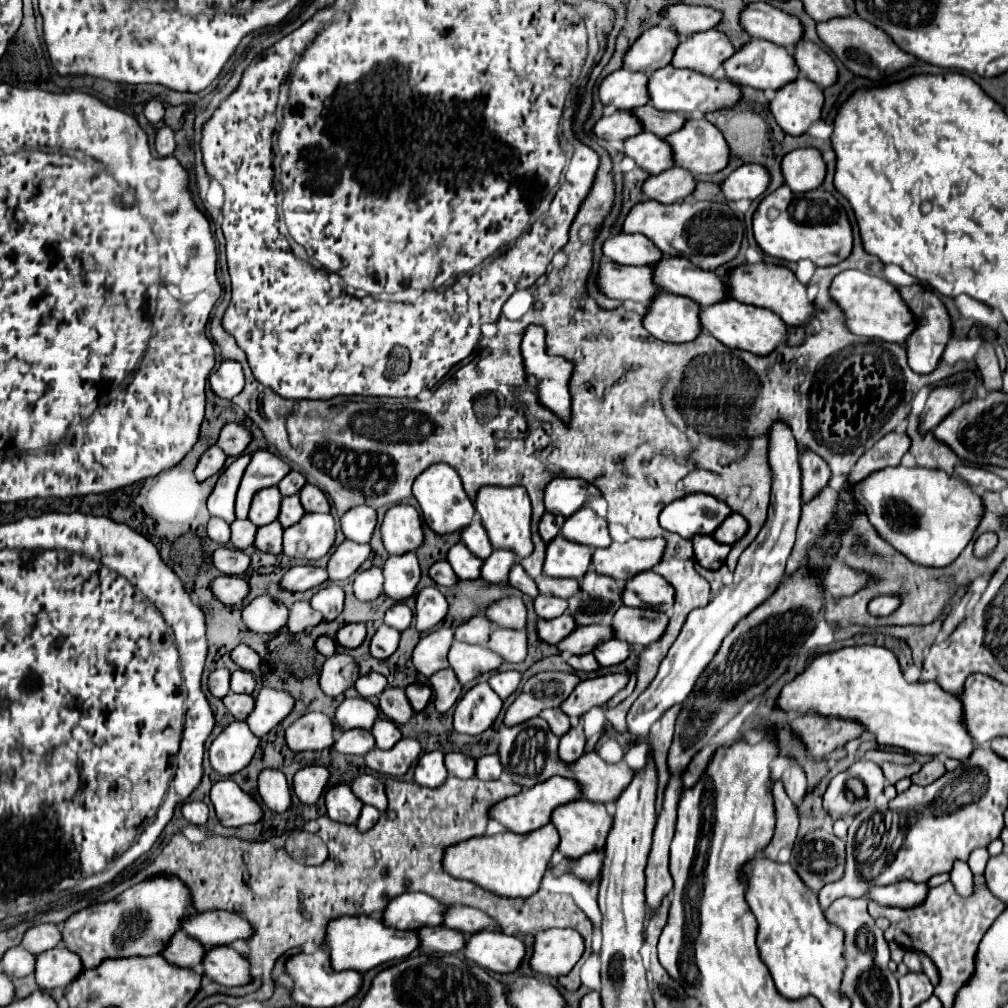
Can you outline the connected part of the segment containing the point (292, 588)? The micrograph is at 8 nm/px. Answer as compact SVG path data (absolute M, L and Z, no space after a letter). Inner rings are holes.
M294 566L282 576L280 588L286 590L286 592L304 592L304 590L310 590L310 588L318 588L326 580L328 580L328 574L322 568Z

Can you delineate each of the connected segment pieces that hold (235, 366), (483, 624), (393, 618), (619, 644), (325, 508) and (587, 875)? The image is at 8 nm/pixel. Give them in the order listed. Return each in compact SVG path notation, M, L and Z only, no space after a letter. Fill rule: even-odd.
M224 360L210 376L210 386L220 398L234 398L244 388L244 372L236 360Z
M476 614L454 628L454 640L466 644L482 644L488 640L490 630L492 630L492 622L488 622L484 614Z
M394 604L386 614L384 614L384 624L396 628L398 632L404 632L412 622L412 610L406 604Z
M616 638L604 640L592 650L592 654L596 656L600 666L614 666L628 658L628 644L624 644L622 640L616 640Z
M304 484L302 490L298 492L298 496L300 496L300 502L306 512L330 512L330 504L318 486Z
M604 848L600 850L592 850L588 854L584 854L578 860L572 858L564 858L560 864L550 866L550 872L554 876L564 876L564 874L574 874L576 878L580 878L582 882L588 884L598 884L600 882L600 874L602 874L602 866L604 866Z

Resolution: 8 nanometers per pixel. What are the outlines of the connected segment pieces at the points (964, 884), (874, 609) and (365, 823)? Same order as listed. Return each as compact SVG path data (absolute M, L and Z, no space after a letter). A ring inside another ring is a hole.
M956 860L950 870L950 882L954 884L956 892L960 896L972 896L974 894L974 874L968 866L968 862Z
M882 594L876 596L868 602L868 612L872 612L872 616L890 616L892 612L896 612L900 608L902 600L896 594Z
M364 806L362 812L360 812L360 818L358 818L358 822L356 822L356 828L358 828L360 832L370 830L370 828L376 824L378 816L380 816L380 812L378 812L376 808L372 808L372 806Z

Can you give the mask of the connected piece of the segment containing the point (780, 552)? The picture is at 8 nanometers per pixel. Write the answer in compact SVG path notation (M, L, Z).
M776 420L770 426L768 434L768 462L772 470L772 492L770 492L770 508L768 508L768 520L756 540L742 552L738 566L734 570L734 580L728 586L722 586L720 592L708 602L704 608L692 610L692 614L686 618L686 624L672 644L668 656L662 660L656 678L652 684L638 696L638 700L632 704L626 722L628 732L632 734L632 742L638 742L640 738L650 734L650 728L654 722L662 718L662 714L688 698L688 694L694 690L698 678L708 668L712 658L716 656L720 644L724 638L734 630L734 626L746 618L754 608L758 608L772 590L776 588L776 582L786 574L786 560L792 552L794 538L796 538L796 526L800 520L800 506L802 506L802 494L800 494L800 464L798 464L798 446L794 440L794 434L784 420Z

